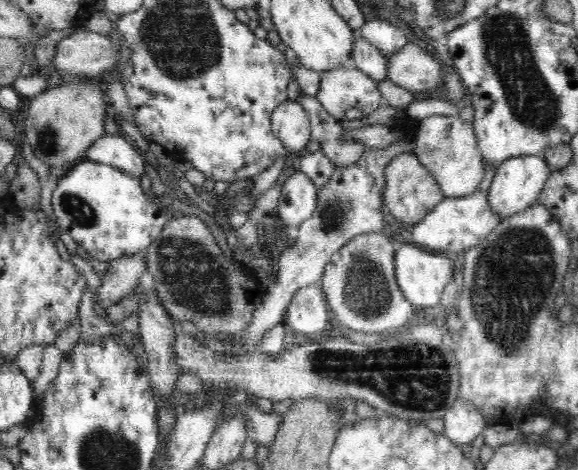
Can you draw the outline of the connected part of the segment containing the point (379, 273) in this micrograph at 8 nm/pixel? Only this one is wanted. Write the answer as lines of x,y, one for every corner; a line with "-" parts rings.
370,231
355,236
331,257
325,266
319,286
324,298
340,324
373,335
390,328
402,327
415,313
415,306
399,289
395,274
395,244
383,231

